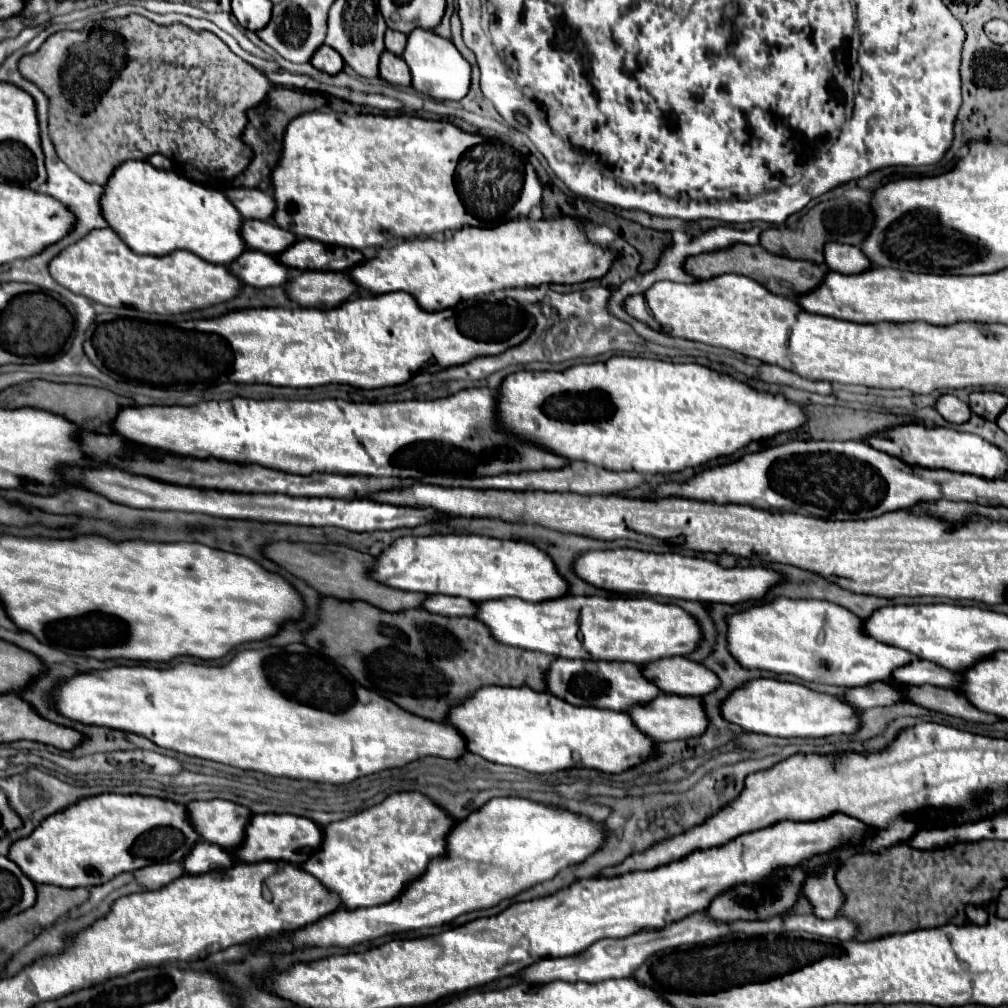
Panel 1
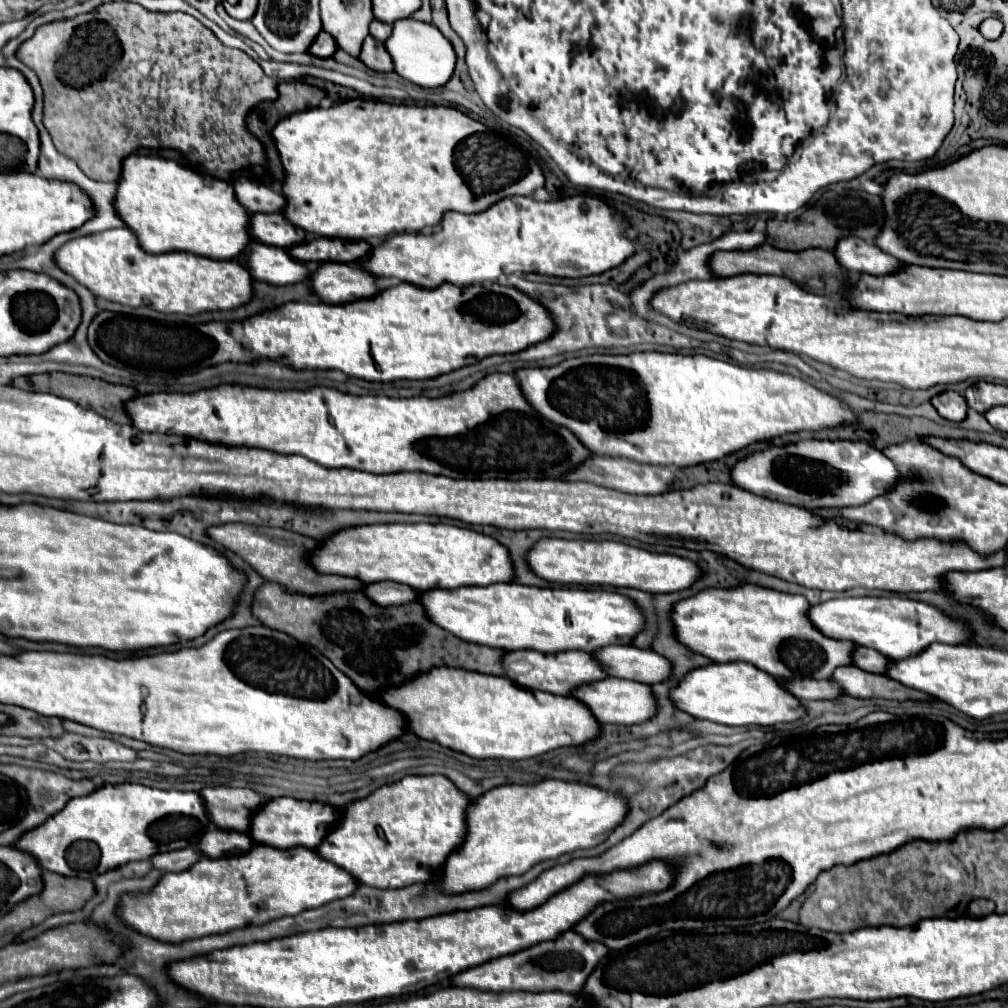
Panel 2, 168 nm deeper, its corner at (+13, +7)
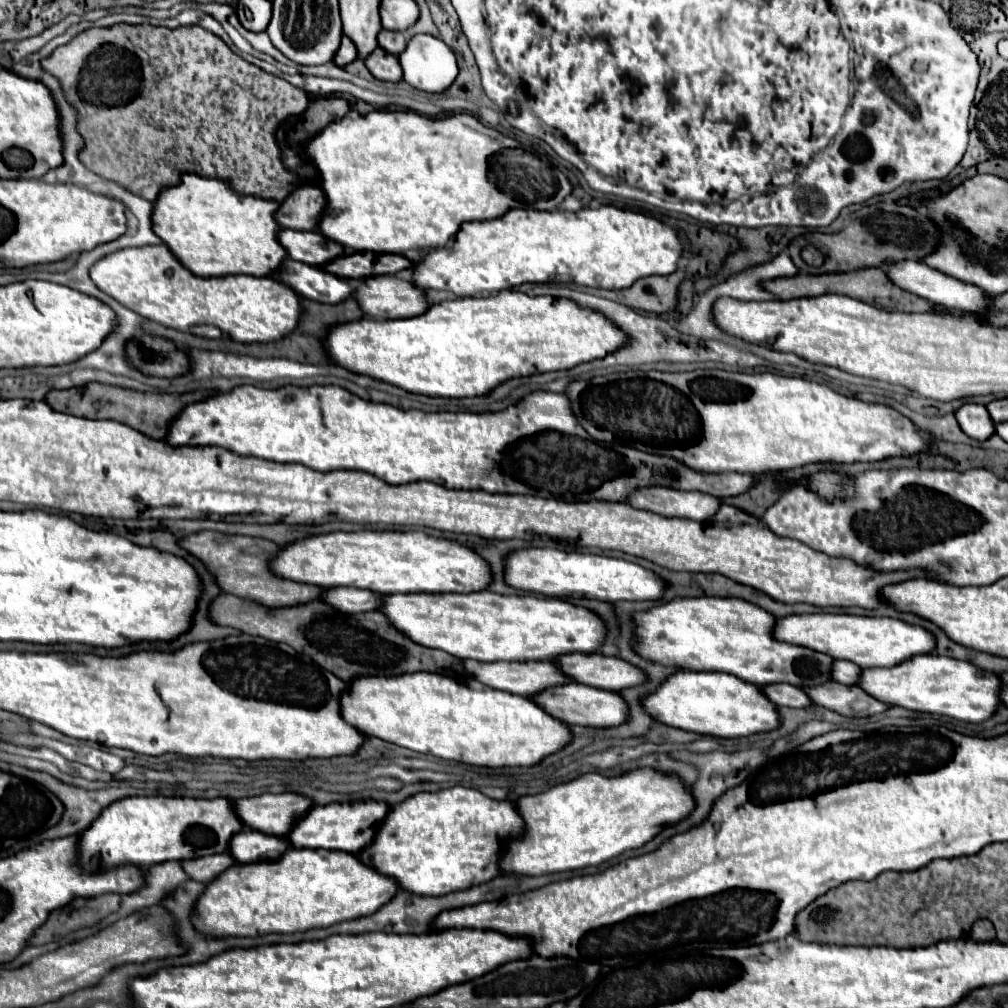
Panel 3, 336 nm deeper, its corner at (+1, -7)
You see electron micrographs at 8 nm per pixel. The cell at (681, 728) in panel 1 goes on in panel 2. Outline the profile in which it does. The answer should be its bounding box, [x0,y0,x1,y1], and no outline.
[574,677,656,725]

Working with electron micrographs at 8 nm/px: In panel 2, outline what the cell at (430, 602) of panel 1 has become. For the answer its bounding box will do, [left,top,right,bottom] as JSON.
[362,581,418,605]

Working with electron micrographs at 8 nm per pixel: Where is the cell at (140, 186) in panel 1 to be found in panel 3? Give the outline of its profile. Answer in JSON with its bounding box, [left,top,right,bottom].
[152,173,286,277]

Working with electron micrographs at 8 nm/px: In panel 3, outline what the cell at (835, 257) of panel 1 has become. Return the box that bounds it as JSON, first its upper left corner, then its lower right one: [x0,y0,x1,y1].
[882,261,988,313]

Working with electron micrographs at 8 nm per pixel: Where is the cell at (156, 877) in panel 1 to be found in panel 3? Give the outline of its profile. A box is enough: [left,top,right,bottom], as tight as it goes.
[180,853,234,883]

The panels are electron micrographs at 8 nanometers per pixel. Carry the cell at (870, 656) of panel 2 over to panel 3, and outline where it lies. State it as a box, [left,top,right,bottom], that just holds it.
[832,661,862,685]

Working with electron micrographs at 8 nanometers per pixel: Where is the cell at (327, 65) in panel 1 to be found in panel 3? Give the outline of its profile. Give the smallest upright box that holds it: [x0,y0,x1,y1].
[334,37,358,67]

